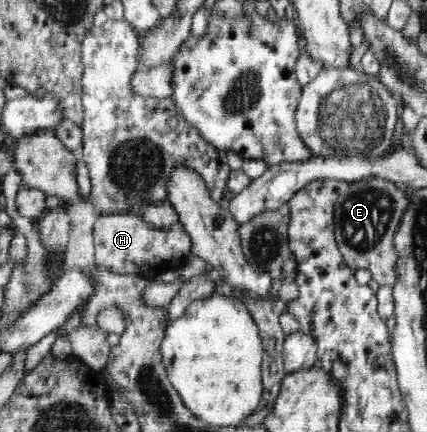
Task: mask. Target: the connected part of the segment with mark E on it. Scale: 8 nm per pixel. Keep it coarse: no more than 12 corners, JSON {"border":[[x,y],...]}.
{"border":[[377,176],[335,202],[335,239],[354,270],[394,287],[409,191]]}

